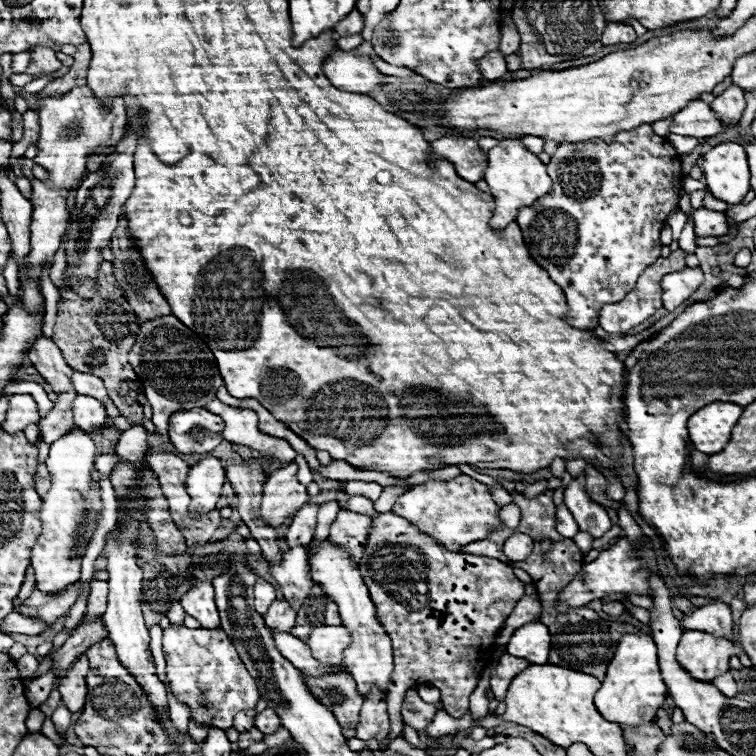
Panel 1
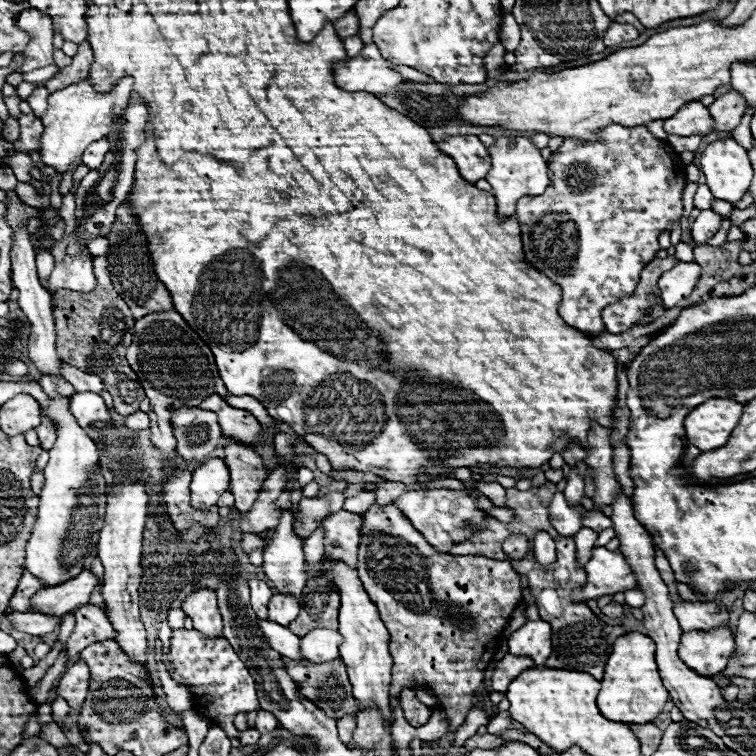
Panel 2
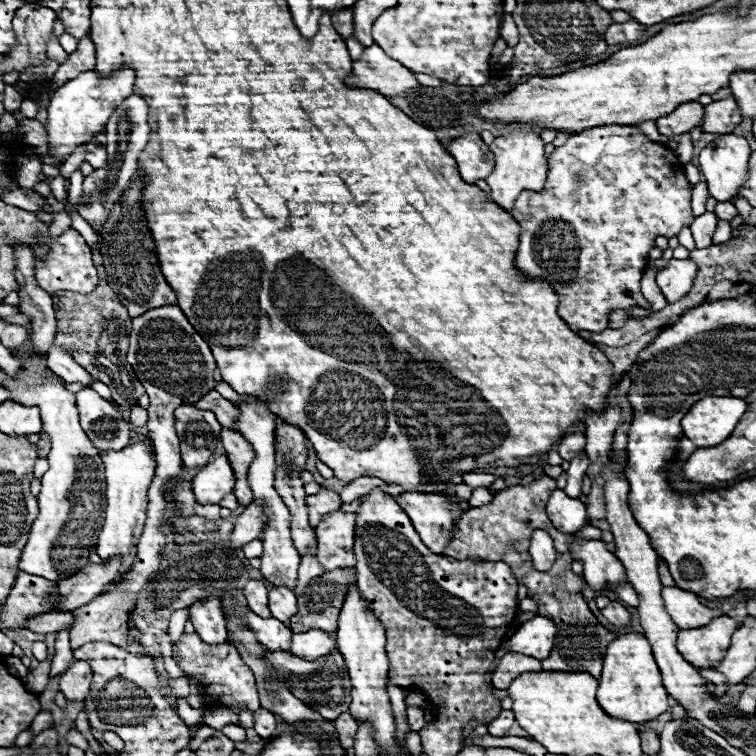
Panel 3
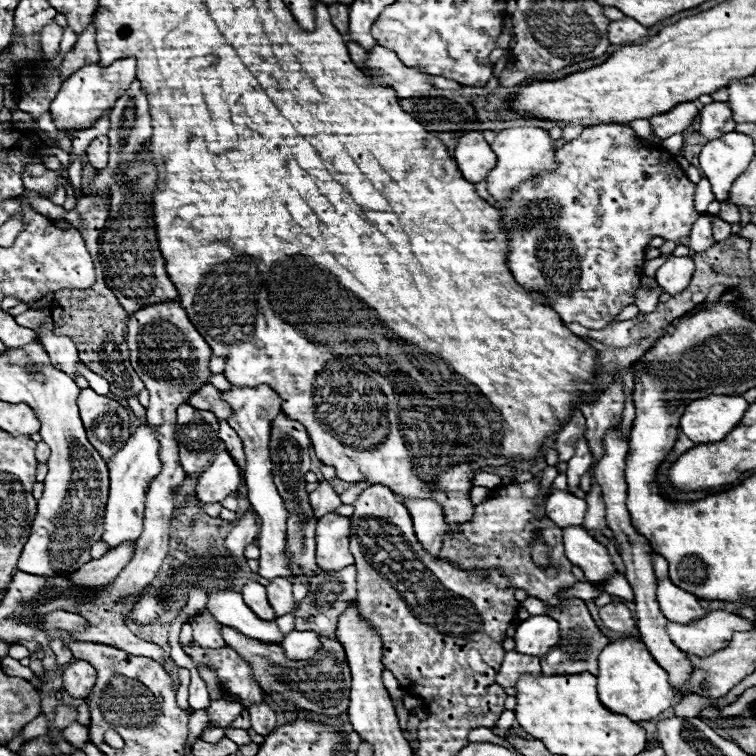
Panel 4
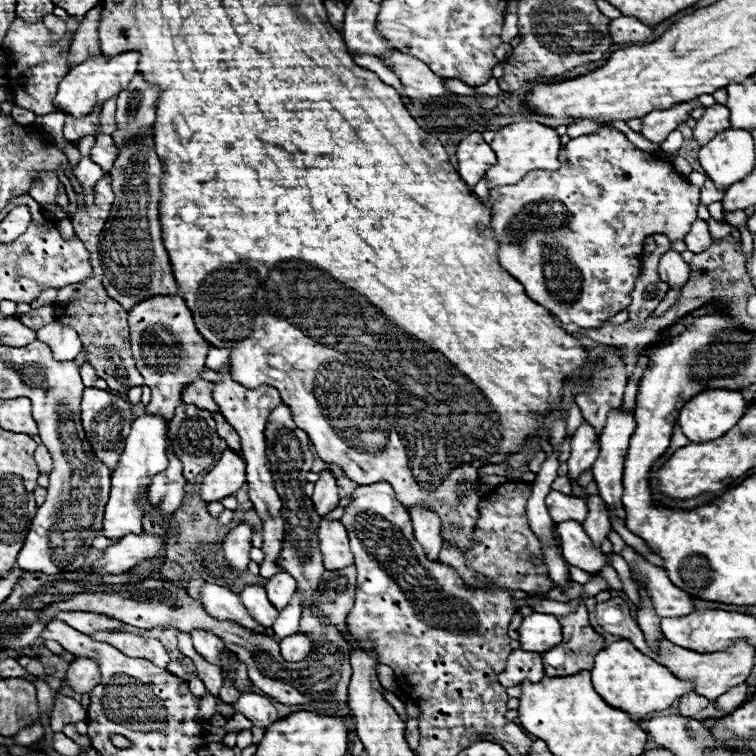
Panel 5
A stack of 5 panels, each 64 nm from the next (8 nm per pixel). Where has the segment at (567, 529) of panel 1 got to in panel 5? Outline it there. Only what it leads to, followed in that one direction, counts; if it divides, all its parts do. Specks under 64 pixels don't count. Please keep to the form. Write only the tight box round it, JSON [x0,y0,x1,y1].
[546,490,588,522]

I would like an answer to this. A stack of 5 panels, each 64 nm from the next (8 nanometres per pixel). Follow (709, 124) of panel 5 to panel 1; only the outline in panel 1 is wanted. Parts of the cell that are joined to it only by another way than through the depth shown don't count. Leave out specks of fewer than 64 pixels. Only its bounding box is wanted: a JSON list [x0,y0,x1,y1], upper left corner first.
[710,84,746,128]

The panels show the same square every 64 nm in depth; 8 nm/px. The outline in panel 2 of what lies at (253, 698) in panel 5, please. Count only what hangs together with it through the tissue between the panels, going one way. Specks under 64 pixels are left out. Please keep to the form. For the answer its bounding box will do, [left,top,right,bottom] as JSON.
[254,710,278,734]

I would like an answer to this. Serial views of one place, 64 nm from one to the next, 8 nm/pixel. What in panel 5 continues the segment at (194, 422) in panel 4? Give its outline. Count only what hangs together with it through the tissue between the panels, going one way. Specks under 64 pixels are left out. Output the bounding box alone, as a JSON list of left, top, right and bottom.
[170,404,222,480]

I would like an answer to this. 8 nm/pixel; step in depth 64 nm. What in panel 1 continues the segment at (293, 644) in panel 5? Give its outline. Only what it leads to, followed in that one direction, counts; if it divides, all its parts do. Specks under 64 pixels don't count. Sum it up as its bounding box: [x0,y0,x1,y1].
[308,626,350,664]

